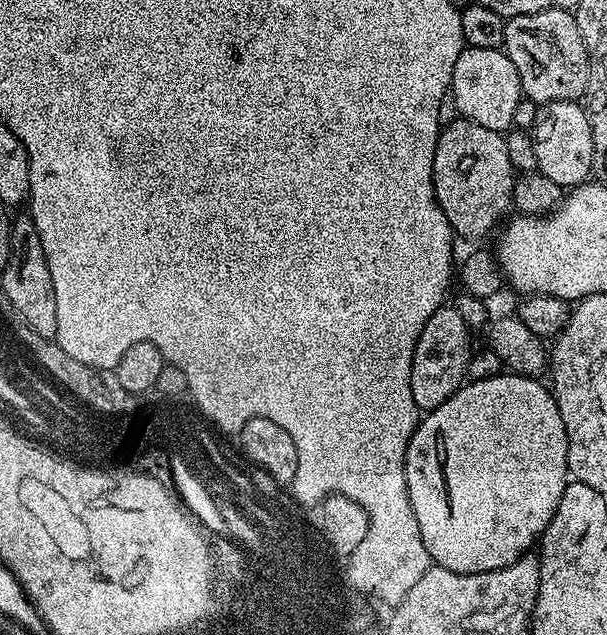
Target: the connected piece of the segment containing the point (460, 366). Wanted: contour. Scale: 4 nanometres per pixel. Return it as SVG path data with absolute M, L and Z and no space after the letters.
M443 305L438 308L418 338L414 348L413 366L410 370L410 386L412 387L414 404L421 412L428 412L441 406L466 381L471 346L467 334L467 324L462 314Z

